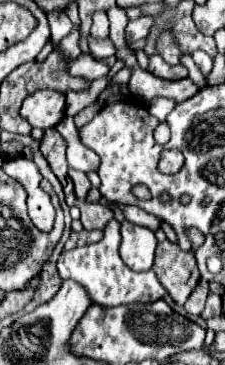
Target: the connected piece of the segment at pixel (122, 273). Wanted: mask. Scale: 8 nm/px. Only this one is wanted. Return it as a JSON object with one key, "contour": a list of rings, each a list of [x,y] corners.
{"contour":[[[112,219],[104,227],[104,237],[98,243],[76,247],[76,249],[64,251],[60,255],[58,265],[56,265],[60,279],[62,281],[70,279],[70,281],[80,283],[84,287],[86,295],[90,297],[90,301],[100,307],[130,305],[130,303],[140,303],[140,301],[150,303],[150,301],[162,299],[168,291],[162,287],[162,283],[154,275],[154,271],[146,271],[146,273],[132,271],[118,255],[118,247],[120,247],[120,223],[116,219]]]}

